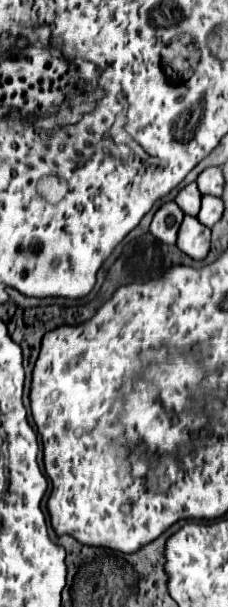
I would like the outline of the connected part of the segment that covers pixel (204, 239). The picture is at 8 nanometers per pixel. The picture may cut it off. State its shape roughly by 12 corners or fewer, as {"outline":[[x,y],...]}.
{"outline":[[184,216],[176,246],[192,260],[210,252],[210,228]]}

